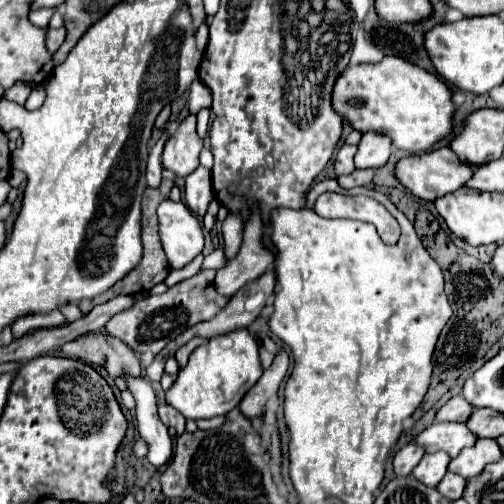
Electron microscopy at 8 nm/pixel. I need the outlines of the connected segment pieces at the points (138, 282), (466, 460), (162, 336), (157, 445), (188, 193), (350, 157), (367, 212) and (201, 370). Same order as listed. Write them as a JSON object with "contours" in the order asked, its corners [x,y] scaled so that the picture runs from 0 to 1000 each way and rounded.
{"contours":[[[[321,357],[317,373],[310,373],[310,377],[306,377],[306,373],[290,373],[290,381],[286,381],[286,389],[282,389],[282,484],[286,484],[286,512],[282,512],[278,528],[274,528],[266,540],[258,540],[246,556],[238,556],[226,571],[218,571],[214,579],[206,579],[202,587],[190,587],[190,591],[183,591],[183,595],[163,595],[163,599],[159,599],[159,615],[163,615],[167,623],[175,623],[187,607],[194,607],[194,603],[202,603],[202,599],[214,599],[214,595],[218,595],[222,587],[230,587],[230,583],[278,583],[278,579],[298,579],[310,563],[317,563],[317,560],[329,556],[329,548],[333,548],[333,540],[337,540],[337,524],[333,524],[333,512],[325,508],[325,492],[321,492],[321,484],[317,484],[310,413],[313,413],[313,405],[317,405],[325,393],[333,393],[337,373],[341,373],[341,361],[337,361],[337,357]]],[[[952,869],[937,889],[921,889],[889,925],[893,937],[921,944],[925,952],[952,940],[964,921],[996,909],[992,885],[976,869]]],[[[405,536],[373,556],[353,560],[349,567],[333,571],[325,583],[298,583],[278,591],[266,603],[266,611],[246,615],[234,627],[218,631],[210,643],[210,659],[242,675],[246,683],[254,683],[254,690],[262,690],[274,702],[282,698],[313,702],[353,663],[361,663],[365,655],[381,651],[393,639],[417,635],[448,607],[452,595],[437,587],[425,571],[425,548],[429,548],[429,536]]],[[[258,750],[250,754],[258,766],[258,778],[270,790],[270,833],[274,833],[274,857],[294,877],[294,913],[302,925],[321,929],[341,913],[341,869],[333,861],[333,849],[321,841],[313,817],[310,817],[310,786],[294,758],[282,750]]],[[[393,329],[393,333],[369,353],[365,389],[369,389],[373,413],[377,413],[393,433],[401,433],[401,429],[409,425],[409,417],[413,417],[417,397],[425,393],[425,381],[421,381],[421,349],[417,349],[417,337],[413,337],[413,333]]],[[[683,286],[683,290],[671,298],[671,306],[667,306],[667,325],[663,325],[671,349],[702,341],[702,333],[706,333],[706,329],[702,329],[702,306],[706,306],[706,294],[710,294],[710,290]]],[[[639,385],[623,413],[643,433],[698,433],[734,440],[746,448],[750,468],[762,484],[786,484],[794,472],[794,448],[786,433],[746,397],[730,389],[683,389],[683,385]]],[[[464,655],[456,663],[421,671],[413,683],[393,687],[377,702],[373,722],[353,738],[349,754],[329,778],[329,798],[377,833],[444,825],[476,802],[484,782],[516,746],[520,726],[512,710],[512,679],[492,655]]]]}

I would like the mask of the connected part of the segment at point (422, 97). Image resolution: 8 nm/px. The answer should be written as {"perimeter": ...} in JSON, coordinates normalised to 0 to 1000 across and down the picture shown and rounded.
{"perimeter":[[[766,111],[750,127],[694,131],[667,159],[659,210],[714,262],[754,262],[778,274],[778,286],[810,302],[845,302],[865,282],[901,262],[897,179],[889,167],[790,111]]]}

